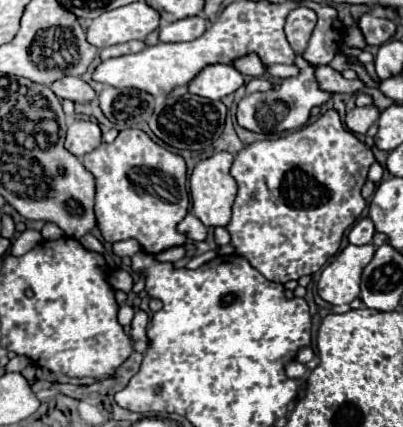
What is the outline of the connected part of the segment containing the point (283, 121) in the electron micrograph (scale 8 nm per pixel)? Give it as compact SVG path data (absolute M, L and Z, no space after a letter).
M297 57L295 65L301 69L299 77L289 77L285 79L277 89L267 91L267 93L251 93L243 97L237 105L237 123L253 133L263 133L263 135L275 135L283 131L295 131L303 127L309 121L311 109L317 105L327 103L331 99L331 93L319 91L317 81L313 77L313 67L303 59Z

